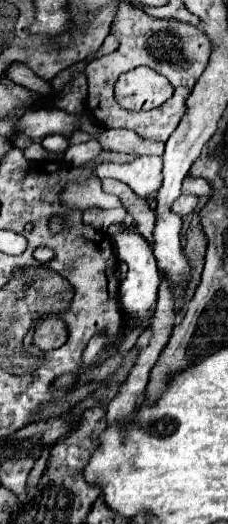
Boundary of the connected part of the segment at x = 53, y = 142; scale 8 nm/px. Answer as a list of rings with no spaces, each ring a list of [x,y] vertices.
[[[47,135],[47,137],[43,137],[41,147],[45,151],[49,151],[51,157],[59,157],[61,153],[67,151],[69,141],[67,141],[67,137],[61,137],[61,135]]]

